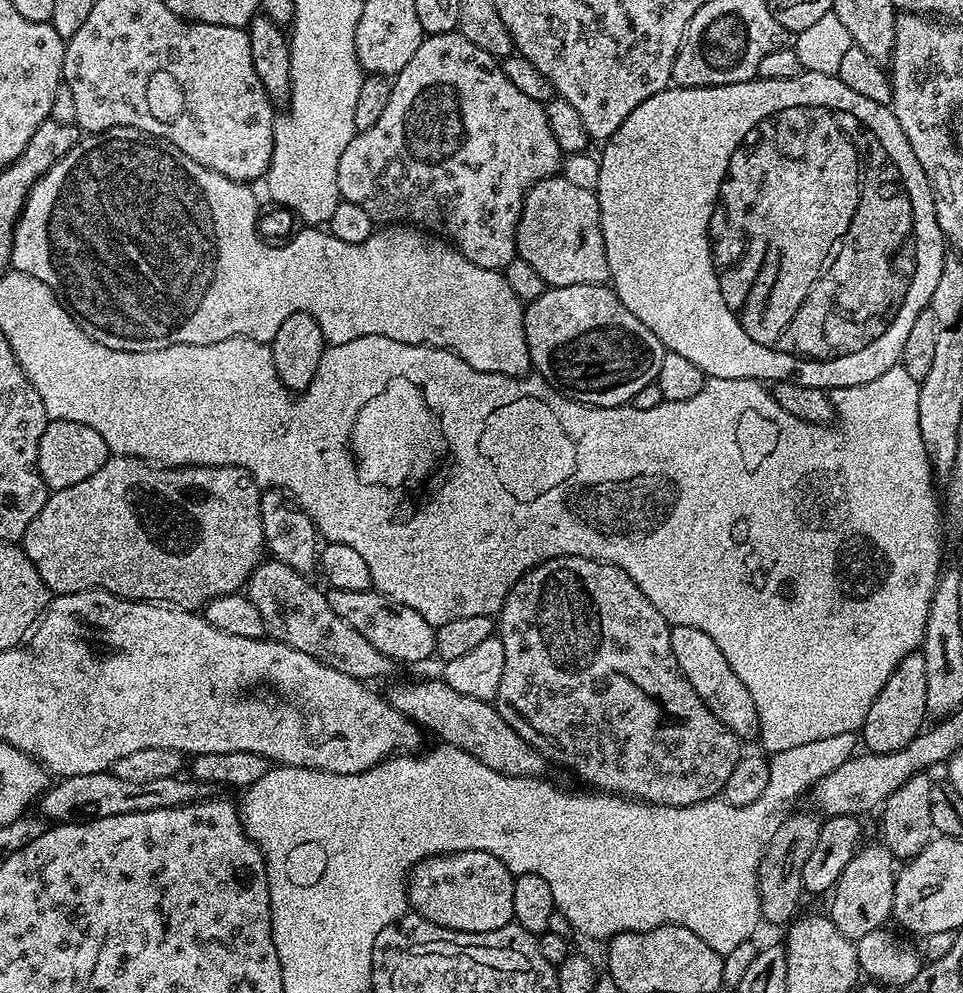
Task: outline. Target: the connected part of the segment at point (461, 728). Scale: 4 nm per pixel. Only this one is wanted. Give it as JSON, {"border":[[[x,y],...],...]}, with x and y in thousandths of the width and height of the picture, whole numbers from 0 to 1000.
{"border":[[[457,683],[424,685],[421,689],[407,689],[404,691],[403,697],[401,696],[401,704],[405,711],[409,711],[409,715],[413,715],[423,725],[435,729],[441,738],[450,737],[454,741],[452,743],[454,746],[471,751],[476,755],[484,755],[484,759],[496,763],[496,767],[501,767],[501,771],[509,771],[509,775],[517,775],[517,779],[559,782],[566,780],[565,760],[559,755],[555,755],[555,751],[550,751],[546,747],[546,743],[542,743],[542,739],[538,739],[538,735],[534,735],[534,731],[530,731],[530,727],[525,727],[525,723],[521,723],[521,719],[515,717],[514,708],[496,703],[484,703]]]}

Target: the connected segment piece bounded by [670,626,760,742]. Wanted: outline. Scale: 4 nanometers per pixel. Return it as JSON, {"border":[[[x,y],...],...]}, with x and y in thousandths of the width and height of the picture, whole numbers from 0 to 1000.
{"border":[[[701,630],[696,638],[696,651],[700,655],[700,663],[704,663],[704,675],[708,675],[712,687],[721,691],[721,699],[733,707],[733,715],[737,715],[737,719],[741,719],[741,723],[746,723],[746,727],[750,727],[750,731],[757,733],[769,746],[776,747],[780,741],[782,744],[789,736],[787,715],[783,712],[785,704],[766,684],[766,679],[758,675],[758,667],[754,667],[737,638],[721,630]]]}

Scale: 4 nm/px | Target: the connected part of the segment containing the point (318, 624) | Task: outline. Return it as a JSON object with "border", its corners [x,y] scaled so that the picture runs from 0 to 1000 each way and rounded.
{"border":[[[281,562],[271,563],[262,575],[255,599],[260,606],[264,606],[268,618],[272,618],[277,639],[305,655],[314,655],[314,659],[322,659],[322,663],[343,671],[343,675],[351,675],[351,679],[359,679],[375,687],[387,687],[405,680],[409,667],[404,661],[388,655],[363,626],[355,626],[355,622],[343,614],[340,599],[320,584],[323,583],[317,577],[301,574],[301,570]]]}

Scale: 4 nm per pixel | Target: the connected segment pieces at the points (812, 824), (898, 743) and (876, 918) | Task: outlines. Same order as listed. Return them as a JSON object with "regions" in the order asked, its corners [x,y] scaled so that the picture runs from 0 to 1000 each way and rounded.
{"regions":[[[[827,818],[815,822],[808,832],[804,844],[795,852],[787,872],[787,900],[789,901],[789,921],[802,931],[817,932],[828,921],[827,913],[831,910],[831,902],[836,901],[833,888],[833,872],[837,872],[837,864],[841,864],[841,856],[849,848],[852,831],[850,821],[839,818]]],[[[948,659],[942,661],[942,663],[940,663],[940,665],[934,669],[934,671],[928,675],[926,682],[924,682],[920,687],[920,691],[916,691],[916,695],[912,699],[912,703],[908,703],[908,711],[903,711],[903,719],[899,719],[899,727],[897,728],[895,734],[896,752],[902,757],[931,757],[933,755],[937,755],[950,741],[955,740],[957,734],[961,732],[963,721],[964,712],[962,711],[962,667],[960,666],[958,660]]],[[[917,848],[909,849],[898,849],[889,855],[887,864],[883,864],[883,868],[879,868],[879,876],[874,876],[862,902],[864,905],[862,921],[866,933],[870,933],[870,937],[874,941],[879,941],[879,945],[886,949],[903,941],[903,937],[919,934],[926,921],[933,874],[928,869],[926,857]]]]}

